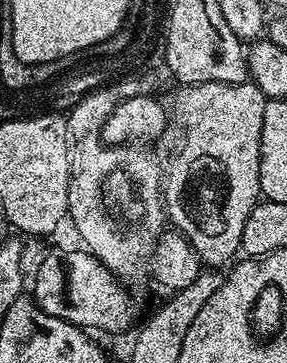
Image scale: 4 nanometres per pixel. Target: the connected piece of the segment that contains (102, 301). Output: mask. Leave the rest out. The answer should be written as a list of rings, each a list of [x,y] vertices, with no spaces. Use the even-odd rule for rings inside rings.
[[[86,248],[78,249],[51,250],[40,260],[35,270],[35,303],[49,312],[49,316],[57,316],[74,326],[96,326],[107,334],[129,329],[139,318],[134,296],[108,266],[101,264],[101,260],[94,258]]]

